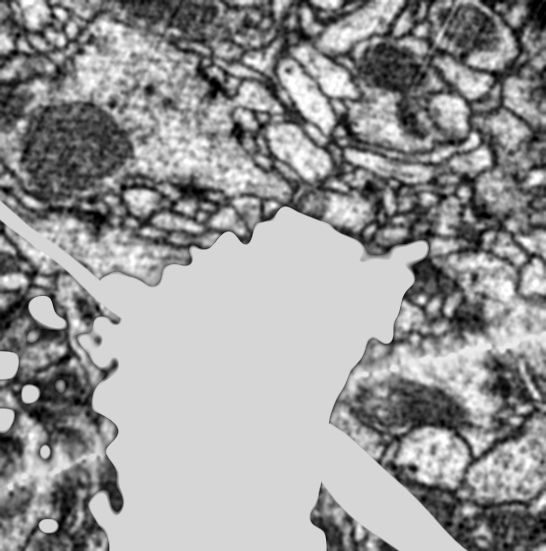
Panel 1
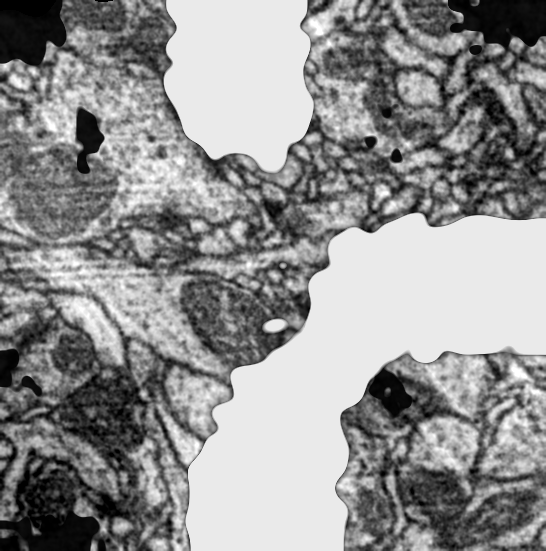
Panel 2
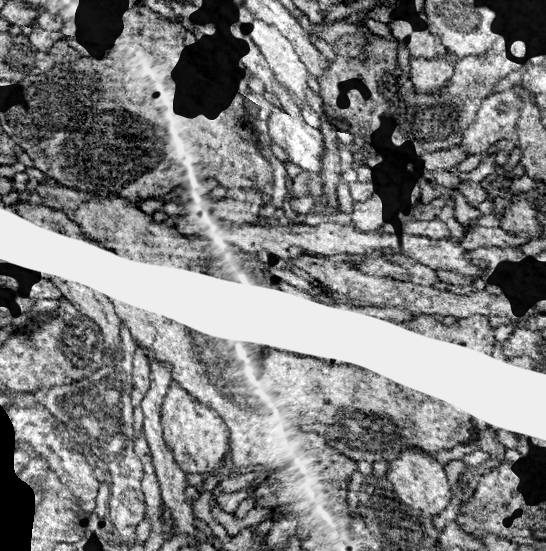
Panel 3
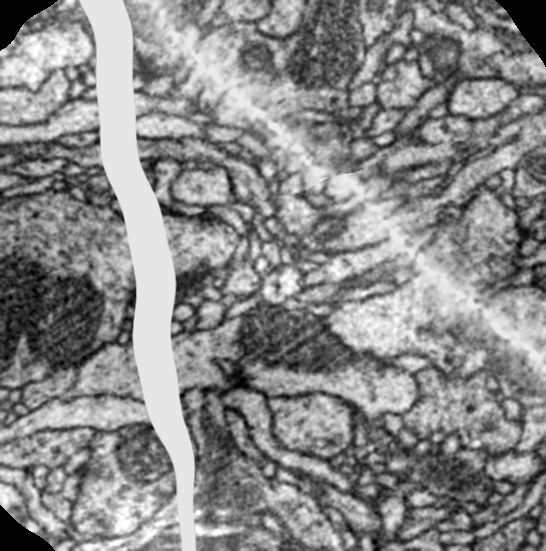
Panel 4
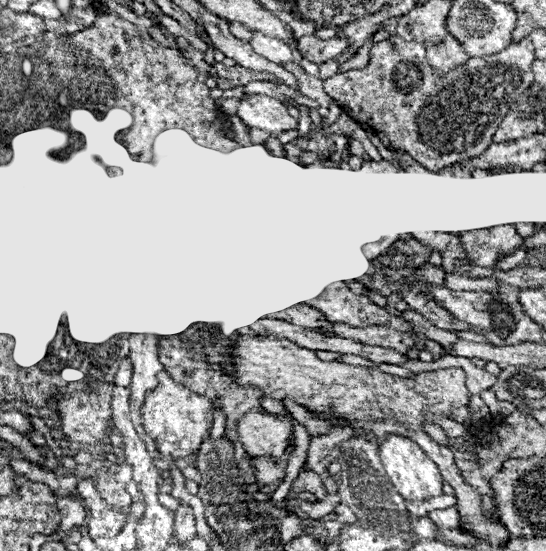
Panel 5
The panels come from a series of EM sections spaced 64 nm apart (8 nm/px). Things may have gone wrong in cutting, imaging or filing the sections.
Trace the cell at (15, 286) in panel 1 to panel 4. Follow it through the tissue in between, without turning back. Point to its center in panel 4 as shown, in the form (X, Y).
(56, 477)

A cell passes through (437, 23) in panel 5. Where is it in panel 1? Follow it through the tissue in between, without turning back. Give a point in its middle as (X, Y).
(474, 85)

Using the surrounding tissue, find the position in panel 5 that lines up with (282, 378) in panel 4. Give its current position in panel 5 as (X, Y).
(183, 364)

